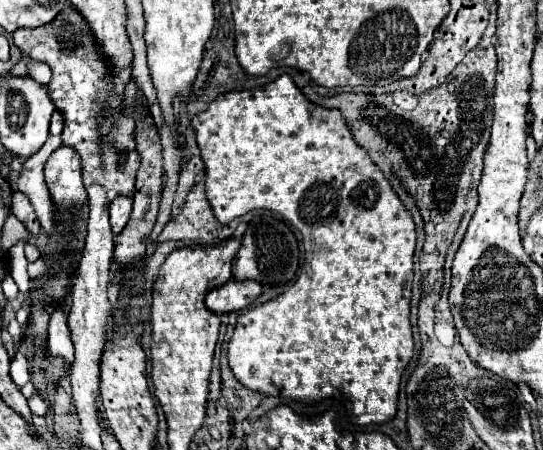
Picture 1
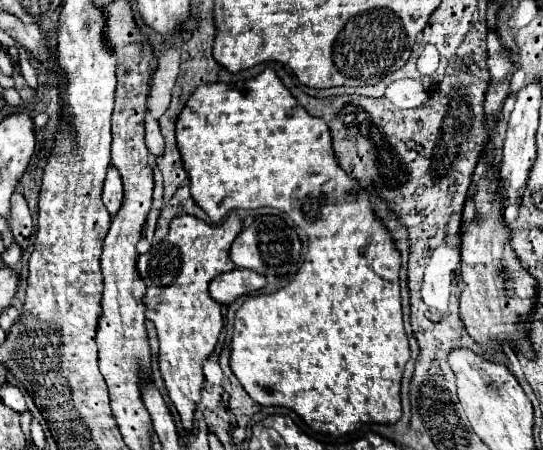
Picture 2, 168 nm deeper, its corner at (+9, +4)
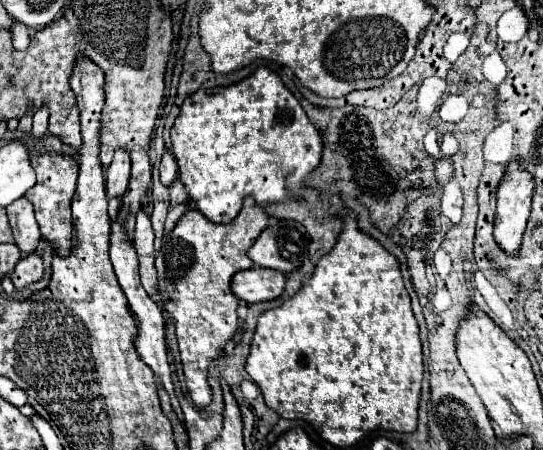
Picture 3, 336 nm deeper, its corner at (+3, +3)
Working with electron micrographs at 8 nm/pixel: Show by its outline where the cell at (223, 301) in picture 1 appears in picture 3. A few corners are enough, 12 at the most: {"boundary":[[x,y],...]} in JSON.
{"boundary":[[248,268],[234,274],[236,298],[252,302],[278,298],[286,276]]}

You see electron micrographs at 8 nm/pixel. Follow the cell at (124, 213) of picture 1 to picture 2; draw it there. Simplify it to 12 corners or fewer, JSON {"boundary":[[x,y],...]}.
{"boundary":[[108,167],[102,201],[114,217],[124,189],[116,167]]}

